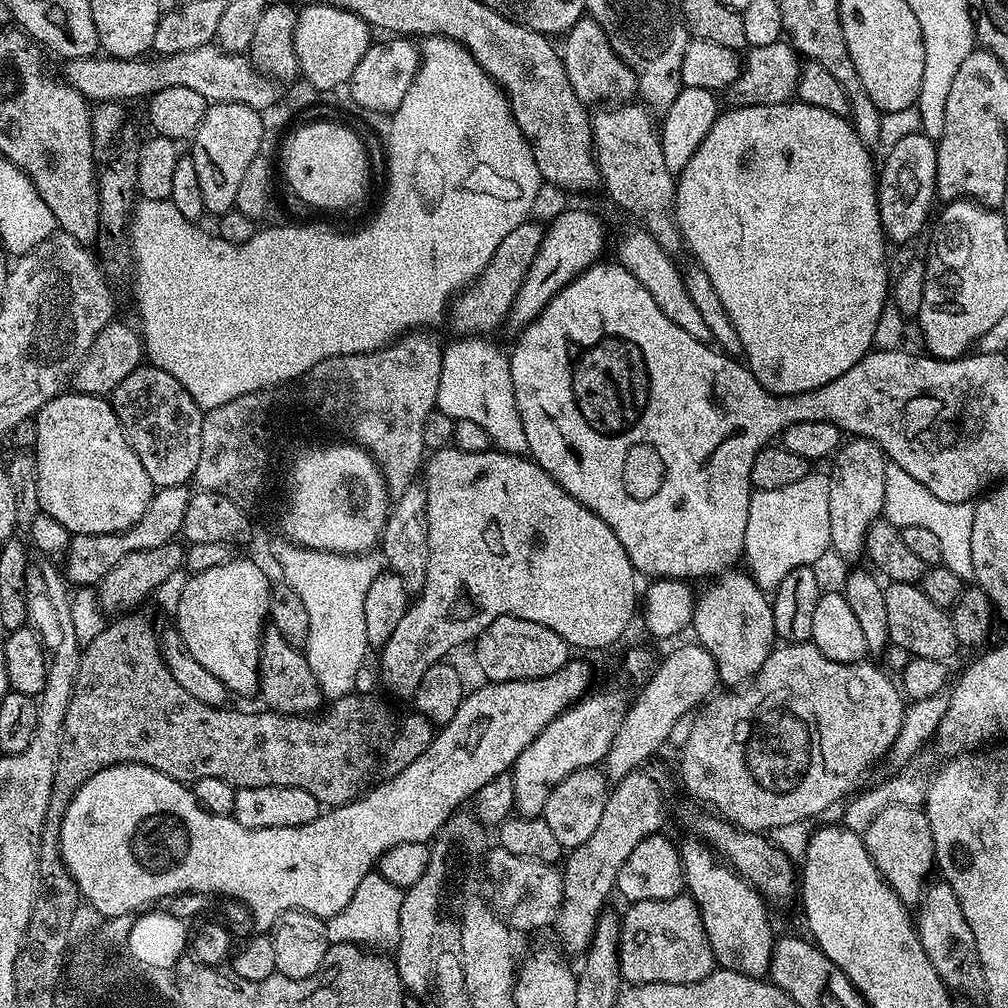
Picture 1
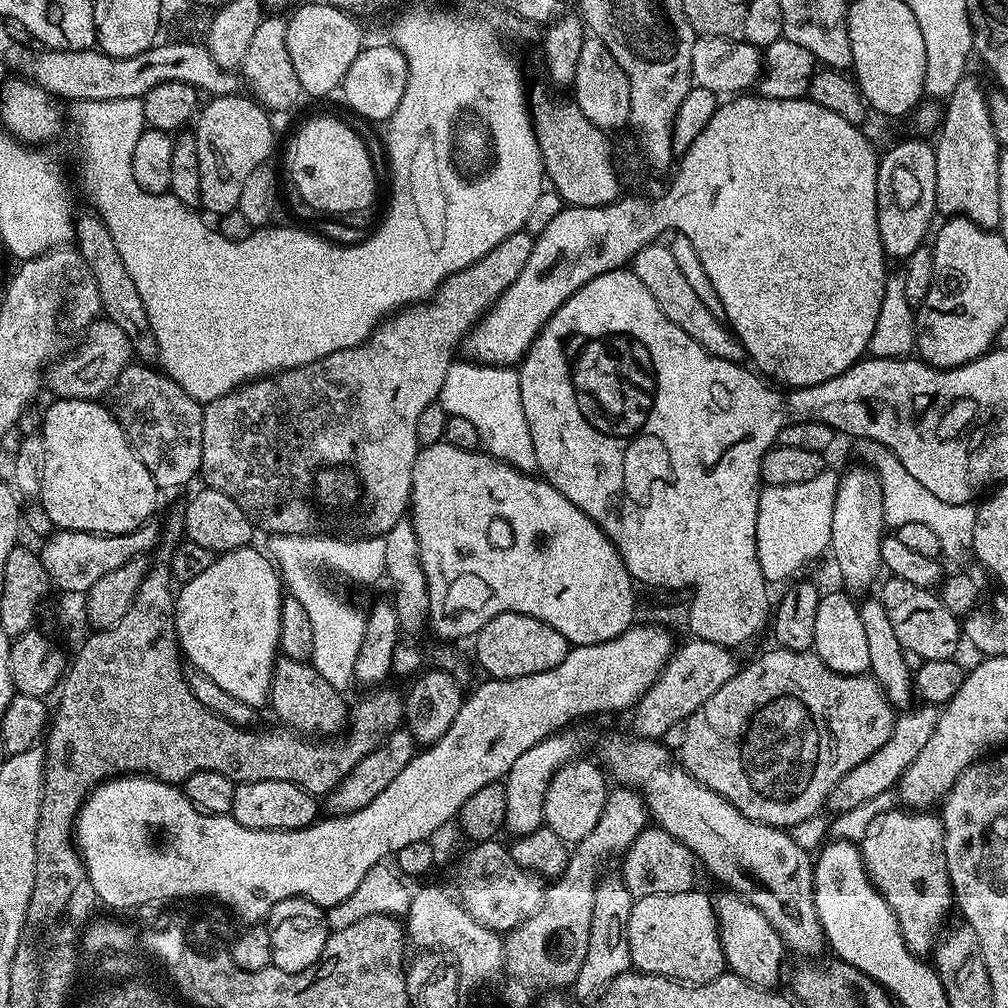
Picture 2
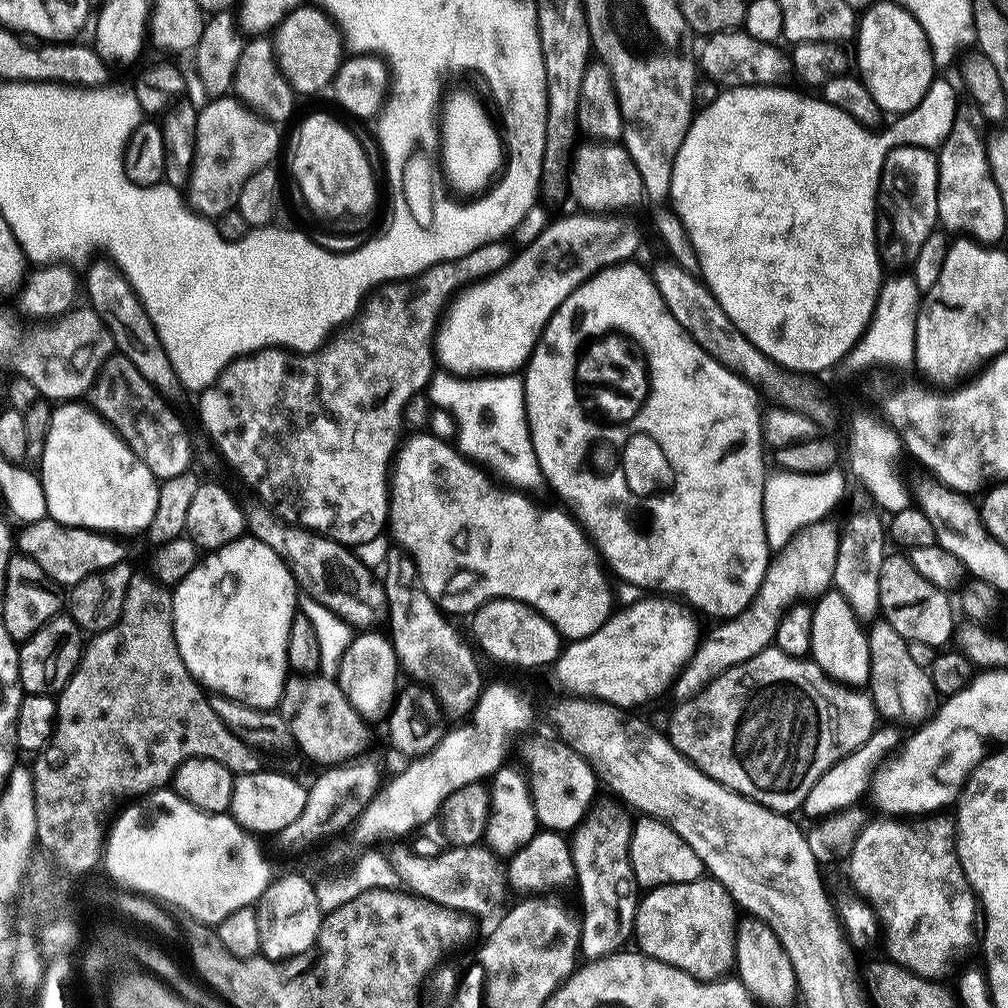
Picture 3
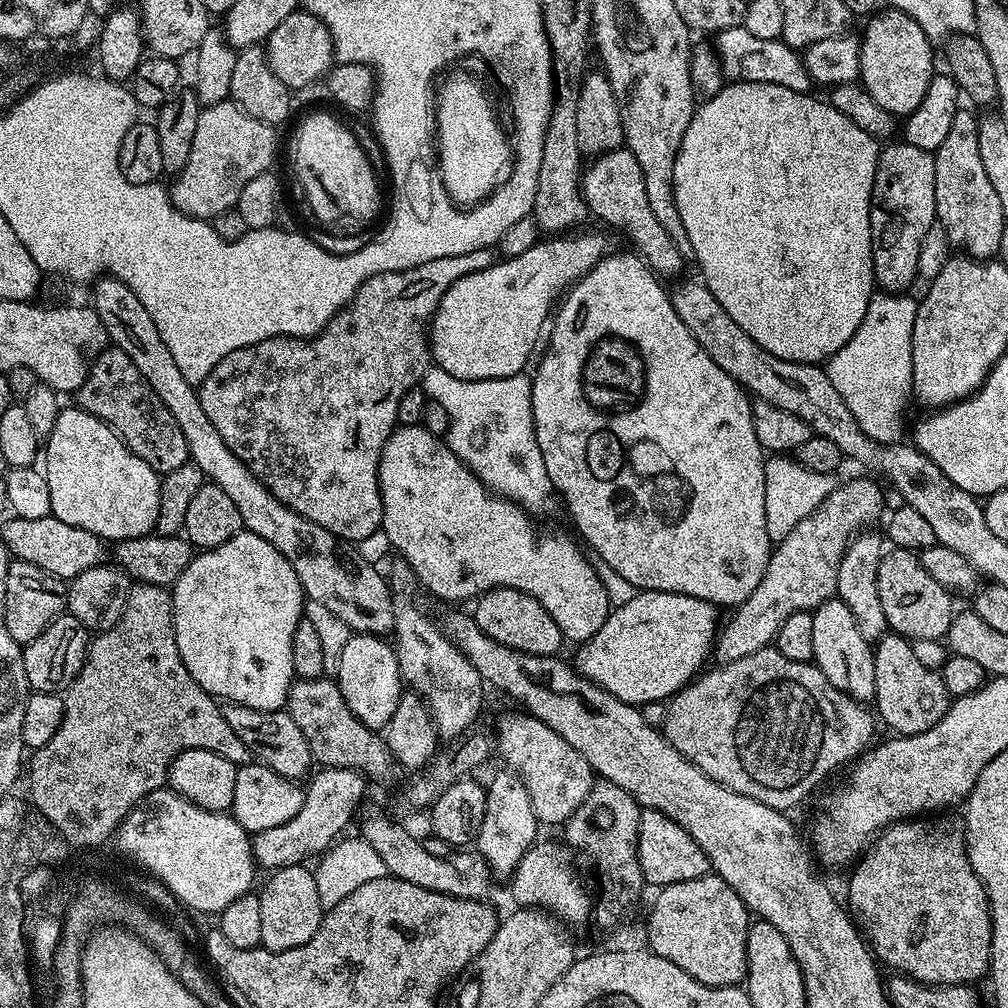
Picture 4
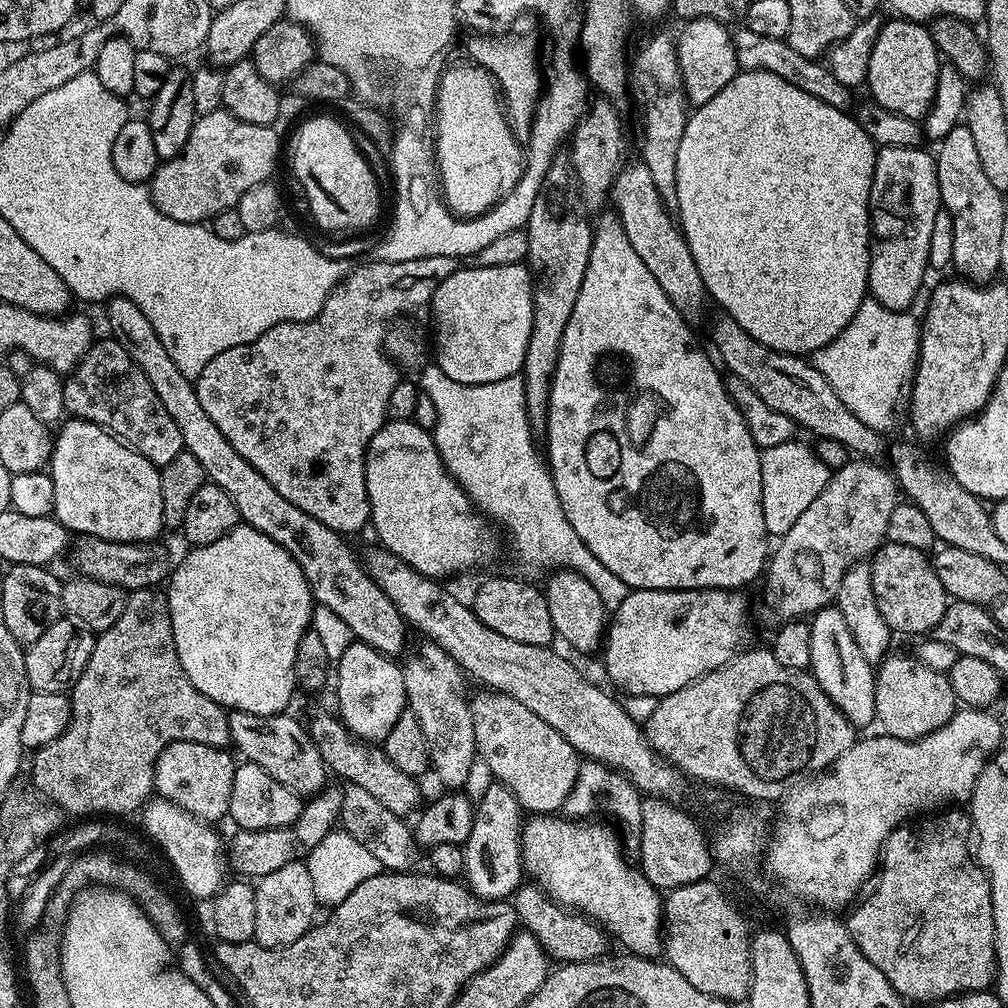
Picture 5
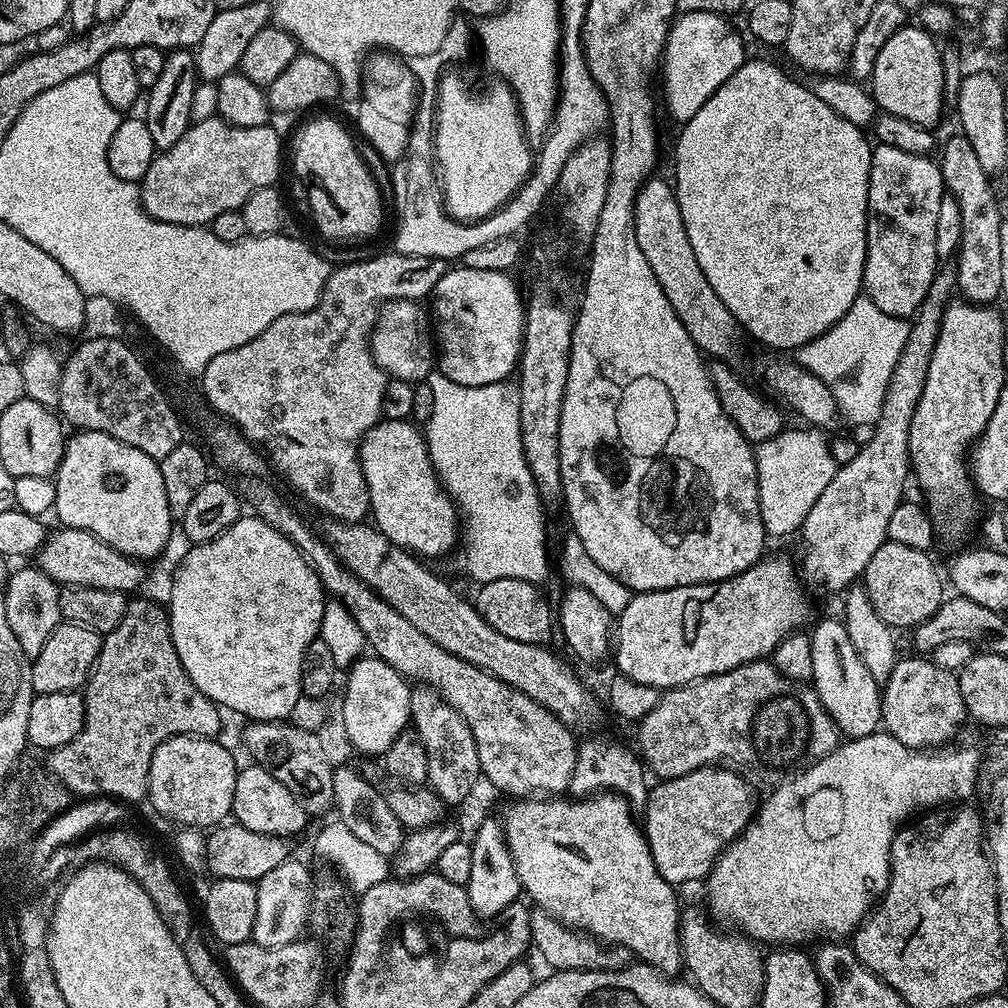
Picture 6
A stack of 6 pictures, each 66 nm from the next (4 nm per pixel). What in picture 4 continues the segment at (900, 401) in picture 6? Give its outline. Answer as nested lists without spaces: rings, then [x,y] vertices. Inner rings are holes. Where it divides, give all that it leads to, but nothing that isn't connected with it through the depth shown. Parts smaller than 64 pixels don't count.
[[[848,480],[837,483],[831,494],[824,499],[819,508],[798,522],[786,538],[782,538],[771,549],[768,557],[768,565],[762,574],[762,582],[750,594],[745,604],[739,605],[731,613],[732,621],[719,629],[714,641],[714,656],[720,664],[728,664],[738,658],[746,658],[746,654],[754,654],[758,650],[769,647],[775,641],[778,630],[786,618],[795,612],[812,612],[825,604],[826,601],[836,596],[836,579],[838,578],[838,566],[842,562],[844,552],[848,548],[853,536],[861,530],[872,526],[876,519],[883,517],[886,512],[884,508],[884,492],[872,480]]]

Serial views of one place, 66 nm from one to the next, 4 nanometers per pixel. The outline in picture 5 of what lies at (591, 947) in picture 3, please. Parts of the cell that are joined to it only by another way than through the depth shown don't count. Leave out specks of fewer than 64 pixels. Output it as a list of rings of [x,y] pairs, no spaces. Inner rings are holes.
[[[585,759],[578,770],[574,790],[570,790],[562,812],[565,817],[579,821],[585,818],[613,816],[620,823],[619,831],[622,833],[623,847],[628,850],[631,848],[636,850],[640,847],[644,802],[645,797],[633,786],[632,781],[623,772],[617,772],[616,769],[600,760]]]

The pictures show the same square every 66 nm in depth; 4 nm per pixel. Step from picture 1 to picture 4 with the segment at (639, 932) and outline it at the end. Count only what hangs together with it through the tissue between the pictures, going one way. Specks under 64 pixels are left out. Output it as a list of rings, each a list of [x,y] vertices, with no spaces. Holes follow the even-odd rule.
[[[715,874],[665,884],[657,892],[648,912],[646,944],[650,951],[711,988],[739,985],[748,975],[746,942],[750,927],[750,913],[739,894]]]

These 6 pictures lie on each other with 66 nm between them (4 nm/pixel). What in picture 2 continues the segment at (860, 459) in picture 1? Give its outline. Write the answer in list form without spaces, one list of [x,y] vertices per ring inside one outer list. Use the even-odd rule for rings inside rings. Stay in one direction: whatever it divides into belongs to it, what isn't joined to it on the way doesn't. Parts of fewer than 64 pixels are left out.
[[[871,466],[862,467],[852,468],[845,476],[841,475],[837,479],[834,518],[830,526],[830,556],[836,559],[836,568],[844,579],[843,587],[848,590],[870,587],[872,579],[882,572],[880,544],[886,535],[882,510],[884,491],[875,470]]]

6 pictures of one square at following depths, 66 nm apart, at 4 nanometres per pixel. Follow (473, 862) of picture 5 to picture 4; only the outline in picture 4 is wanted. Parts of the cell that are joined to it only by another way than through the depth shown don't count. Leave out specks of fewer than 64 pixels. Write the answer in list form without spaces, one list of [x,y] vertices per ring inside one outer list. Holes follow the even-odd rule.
[[[503,771],[486,784],[485,814],[474,841],[475,851],[488,863],[488,869],[497,881],[507,881],[511,877],[522,854],[526,854],[528,847],[538,839],[538,821],[530,806],[526,786],[522,786],[520,777],[515,772]]]

